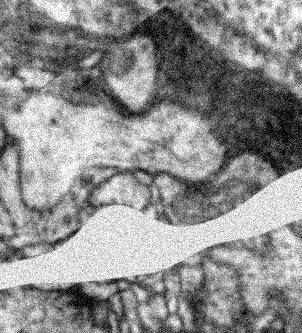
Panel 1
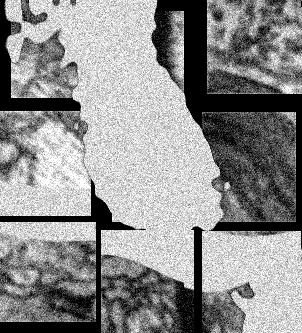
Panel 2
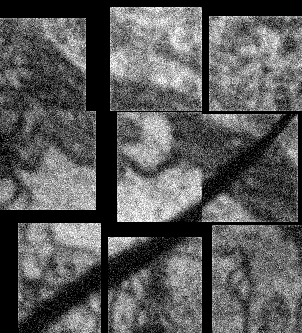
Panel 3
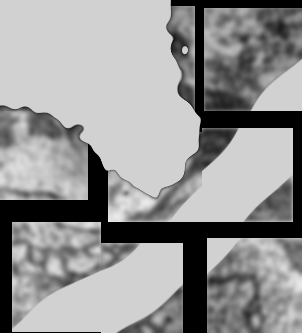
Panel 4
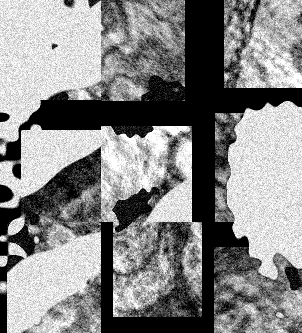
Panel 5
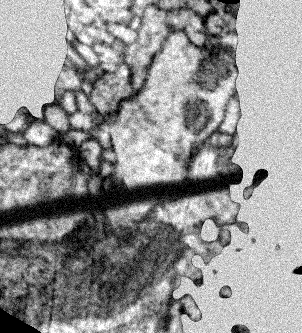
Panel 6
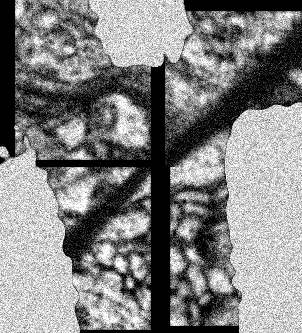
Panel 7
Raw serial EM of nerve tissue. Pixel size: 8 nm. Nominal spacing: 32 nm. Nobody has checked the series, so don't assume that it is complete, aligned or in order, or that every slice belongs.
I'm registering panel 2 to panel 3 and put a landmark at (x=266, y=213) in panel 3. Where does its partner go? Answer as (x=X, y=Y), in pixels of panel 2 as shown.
(x=262, y=215)

